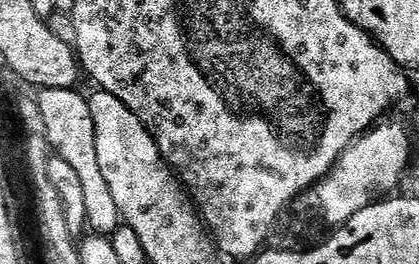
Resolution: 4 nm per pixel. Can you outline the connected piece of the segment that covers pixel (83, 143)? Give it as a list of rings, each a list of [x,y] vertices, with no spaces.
[[[40,89],[37,102],[47,128],[48,146],[53,150],[54,156],[65,159],[65,163],[69,163],[73,167],[73,172],[79,176],[85,199],[87,229],[95,235],[117,232],[121,224],[119,208],[97,163],[97,135],[89,111],[88,98],[82,97],[75,89]]]

